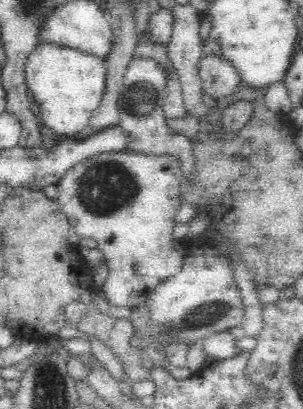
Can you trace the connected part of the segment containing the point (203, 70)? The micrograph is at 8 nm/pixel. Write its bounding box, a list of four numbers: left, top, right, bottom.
[197,54,242,98]

